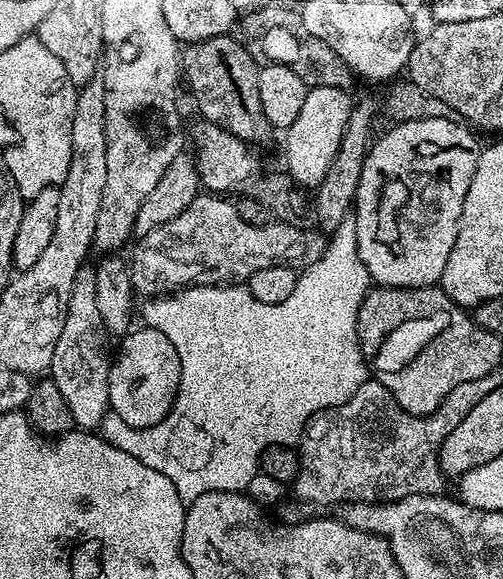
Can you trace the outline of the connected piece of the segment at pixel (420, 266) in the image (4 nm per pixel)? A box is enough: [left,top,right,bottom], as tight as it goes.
[352,119,480,289]

